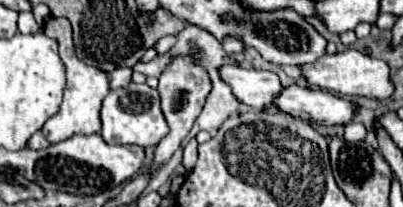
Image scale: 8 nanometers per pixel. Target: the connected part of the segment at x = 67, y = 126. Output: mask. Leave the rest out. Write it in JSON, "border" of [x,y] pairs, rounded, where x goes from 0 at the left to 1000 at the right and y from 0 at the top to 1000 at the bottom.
{"border":[[[119,87],[104,155],[144,203],[149,280],[164,319],[164,425],[159,425],[159,483],[149,531],[109,599],[104,647],[119,667],[119,686],[139,696],[154,686],[184,647],[238,647],[248,638],[248,502],[258,464],[268,454],[268,357],[258,338],[243,338],[238,319],[208,309],[184,242],[179,193],[179,130],[164,87]]]}

